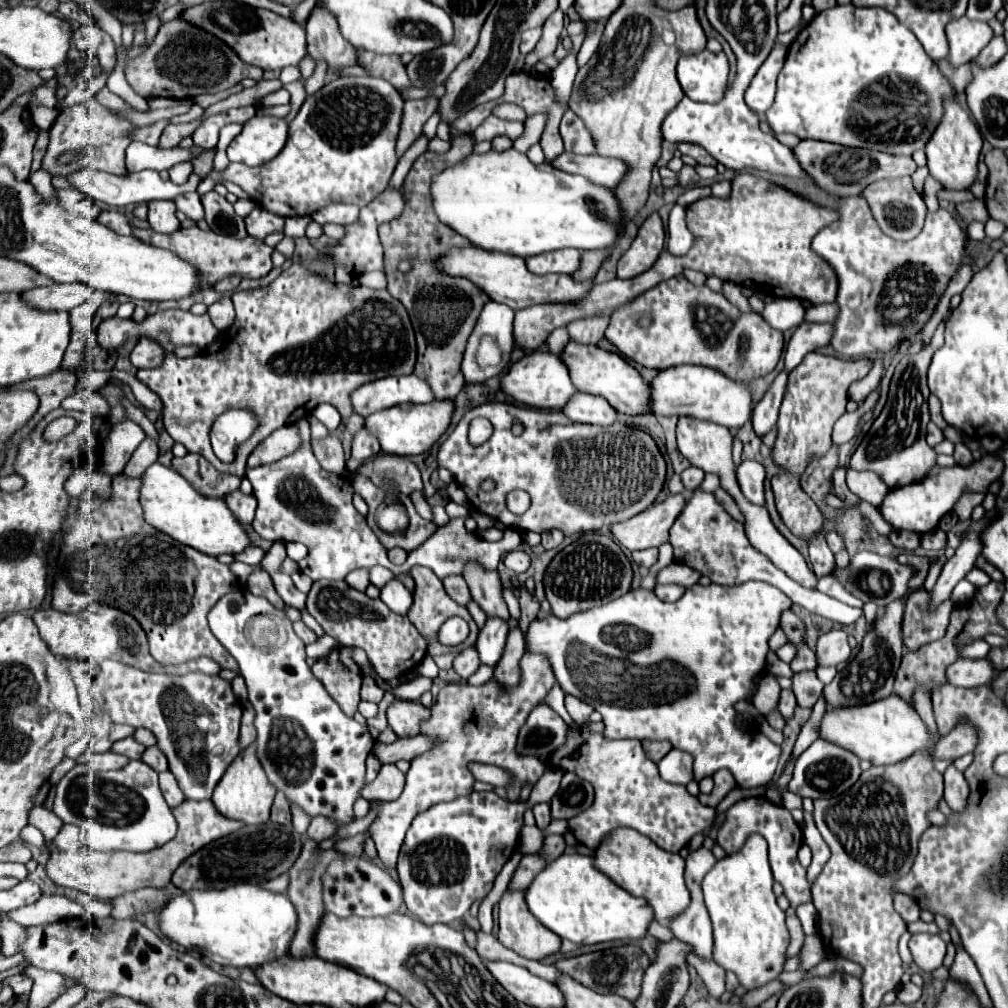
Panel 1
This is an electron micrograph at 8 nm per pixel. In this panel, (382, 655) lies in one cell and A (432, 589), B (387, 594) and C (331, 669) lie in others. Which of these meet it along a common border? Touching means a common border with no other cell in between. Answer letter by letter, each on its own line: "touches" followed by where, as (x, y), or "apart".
A: touches (418, 632)
B: touches (390, 608)
C: touches (344, 645)

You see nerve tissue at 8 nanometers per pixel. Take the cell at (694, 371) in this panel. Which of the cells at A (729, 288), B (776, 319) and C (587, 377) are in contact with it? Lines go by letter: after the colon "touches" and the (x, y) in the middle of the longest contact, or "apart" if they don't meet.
A: apart
B: apart
C: touches (649, 398)

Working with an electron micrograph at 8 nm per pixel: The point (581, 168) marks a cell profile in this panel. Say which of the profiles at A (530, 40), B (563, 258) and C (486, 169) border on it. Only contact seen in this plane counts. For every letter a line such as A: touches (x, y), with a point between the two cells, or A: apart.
A: apart
B: apart
C: touches (579, 175)

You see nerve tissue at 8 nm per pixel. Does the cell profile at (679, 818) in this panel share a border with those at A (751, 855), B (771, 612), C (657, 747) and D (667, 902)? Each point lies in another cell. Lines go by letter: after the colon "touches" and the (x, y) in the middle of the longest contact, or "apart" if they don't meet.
A: apart
B: touches (620, 738)
C: touches (646, 754)
D: touches (642, 834)

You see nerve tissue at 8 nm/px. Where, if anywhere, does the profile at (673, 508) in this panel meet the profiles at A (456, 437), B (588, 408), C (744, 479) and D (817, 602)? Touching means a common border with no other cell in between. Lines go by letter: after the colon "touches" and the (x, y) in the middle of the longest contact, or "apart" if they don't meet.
A: touches (633, 516)
B: apart
C: apart
D: touches (676, 518)

